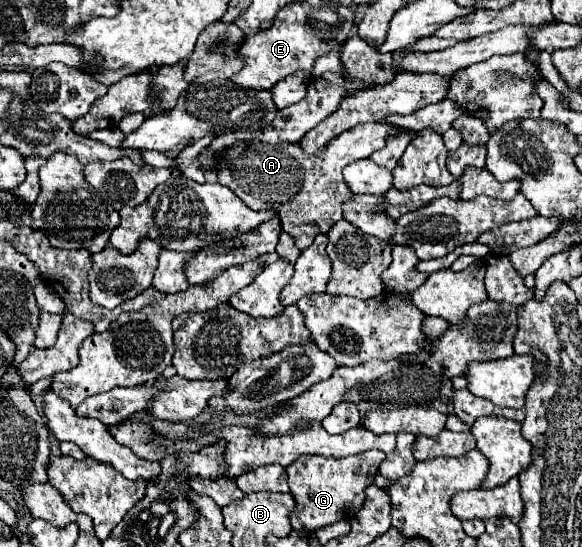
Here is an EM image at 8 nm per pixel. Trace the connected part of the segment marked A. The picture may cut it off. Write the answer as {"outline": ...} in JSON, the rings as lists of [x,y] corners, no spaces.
{"outline":[[[363,123],[363,125],[357,125],[357,127],[353,127],[353,129],[349,129],[349,131],[345,131],[345,133],[341,133],[341,135],[337,135],[329,145],[327,145],[327,149],[323,151],[323,153],[319,153],[319,155],[313,155],[313,157],[307,157],[303,151],[301,151],[301,147],[297,145],[297,143],[281,143],[281,145],[269,145],[269,143],[259,143],[259,141],[253,141],[253,143],[239,143],[239,145],[235,145],[235,147],[231,147],[225,155],[223,155],[223,159],[219,161],[219,165],[217,165],[217,179],[219,179],[219,183],[221,185],[225,185],[225,187],[229,187],[229,189],[233,189],[233,193],[237,193],[237,197],[241,197],[241,201],[243,203],[247,203],[253,211],[259,211],[259,209],[269,209],[269,211],[277,211],[277,215],[279,217],[283,217],[283,215],[287,215],[287,211],[285,211],[285,205],[289,205],[289,203],[295,203],[295,229],[283,229],[285,233],[289,233],[293,239],[295,239],[295,245],[299,247],[299,249],[305,249],[305,247],[309,247],[311,243],[313,243],[313,239],[315,239],[315,235],[317,233],[327,233],[339,219],[343,219],[343,203],[349,199],[349,197],[353,197],[353,193],[351,193],[351,189],[347,189],[347,185],[345,185],[345,181],[341,179],[341,171],[343,171],[343,167],[345,165],[349,165],[349,163],[353,163],[353,161],[357,161],[357,159],[365,159],[365,157],[369,157],[373,151],[379,151],[379,149],[383,149],[385,147],[385,137],[389,135],[389,133],[397,133],[397,129],[401,129],[401,127],[395,127],[395,125],[387,125],[387,123]]]}

